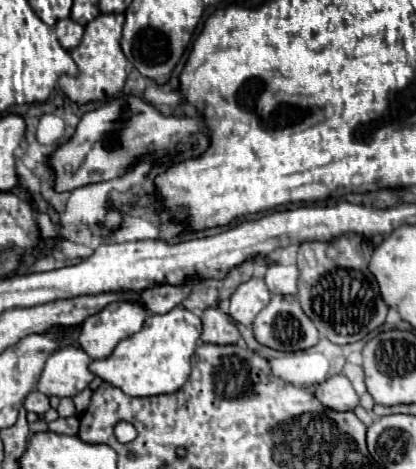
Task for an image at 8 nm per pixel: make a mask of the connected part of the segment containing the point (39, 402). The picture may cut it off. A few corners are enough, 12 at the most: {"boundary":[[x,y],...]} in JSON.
{"boundary":[[31,391],[25,409],[33,413],[49,411],[49,397]]}

